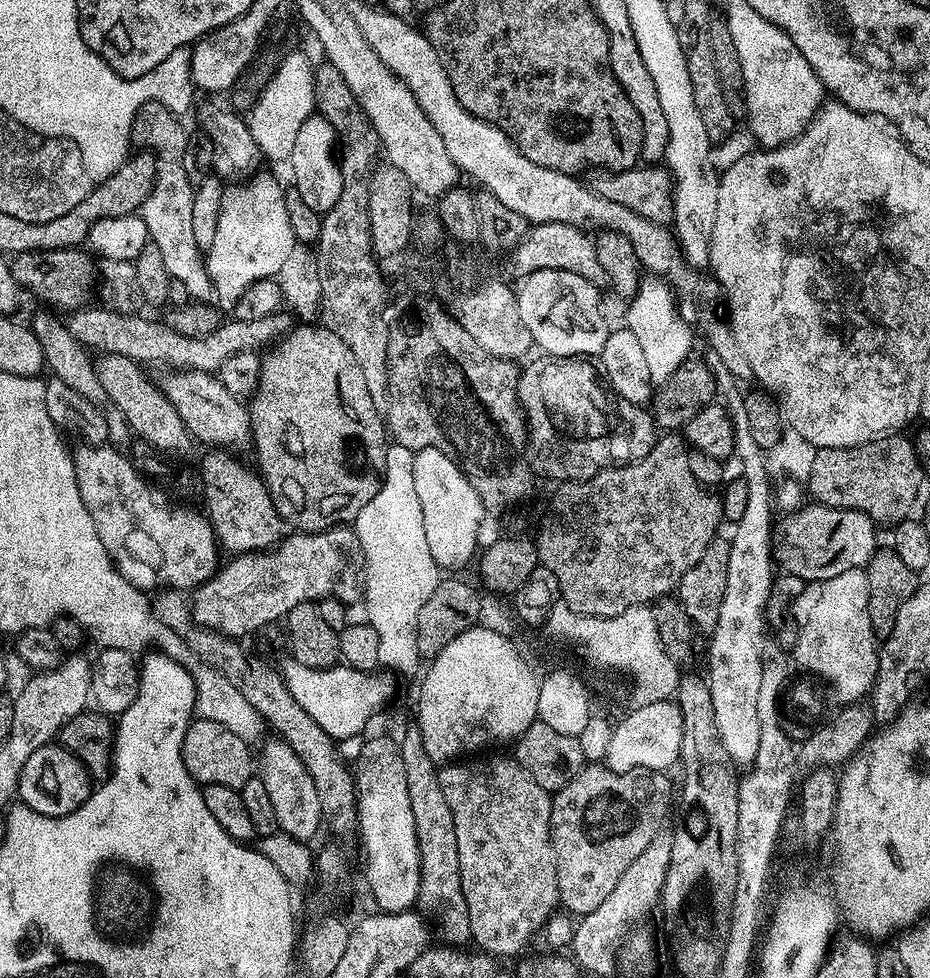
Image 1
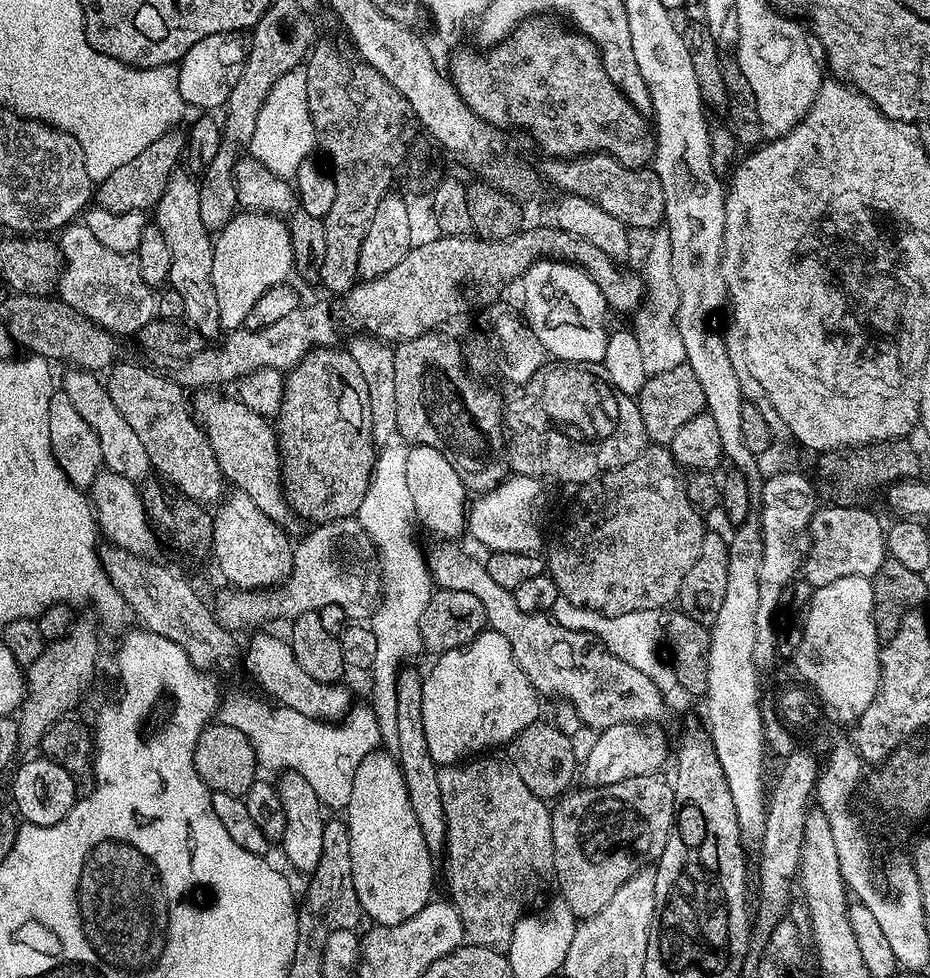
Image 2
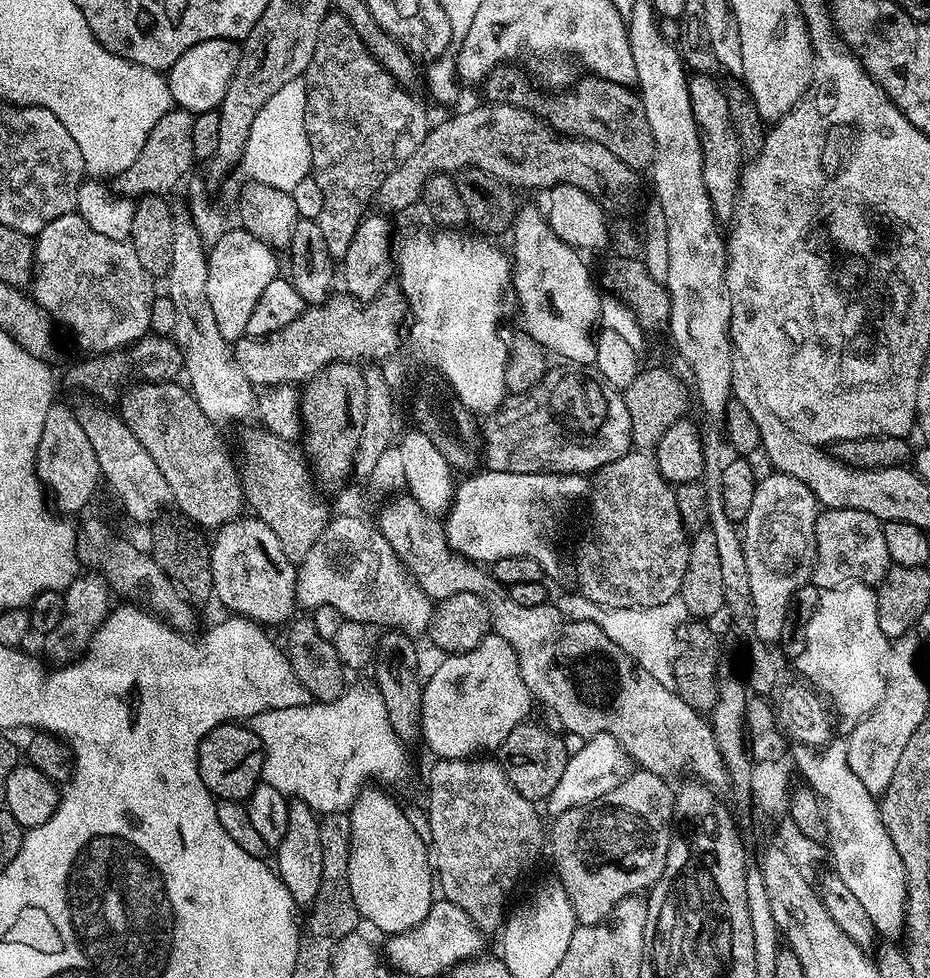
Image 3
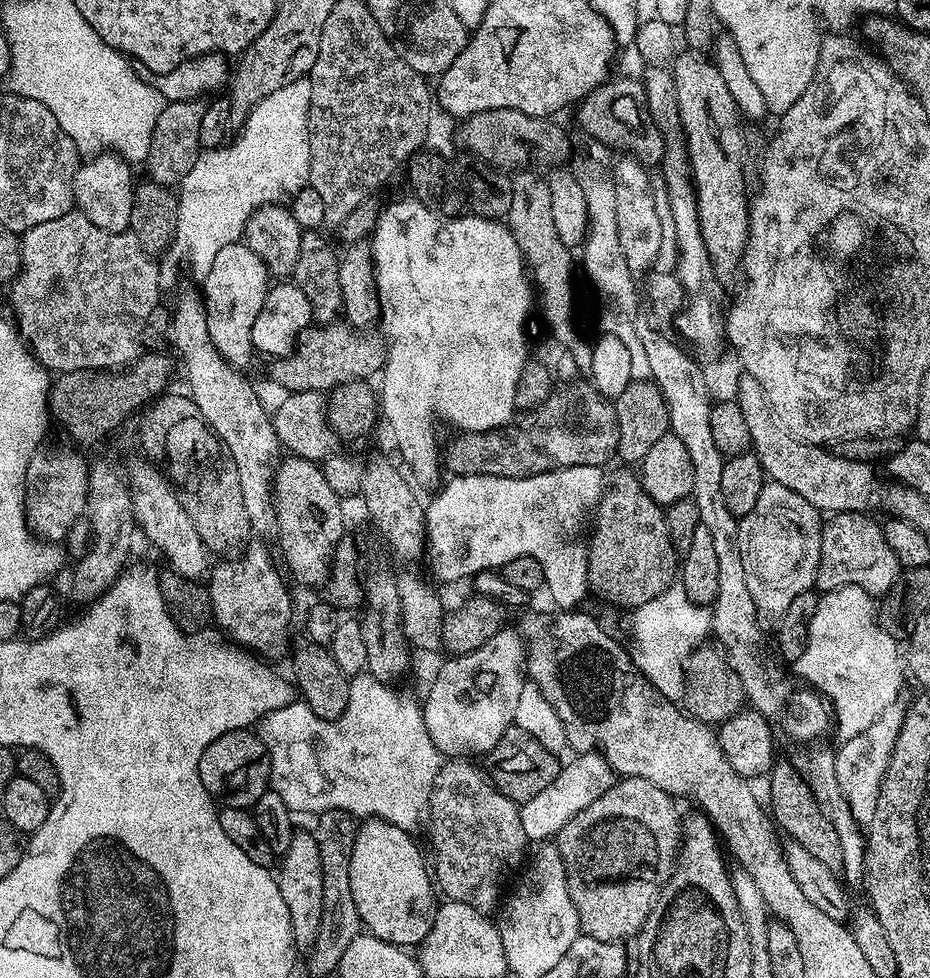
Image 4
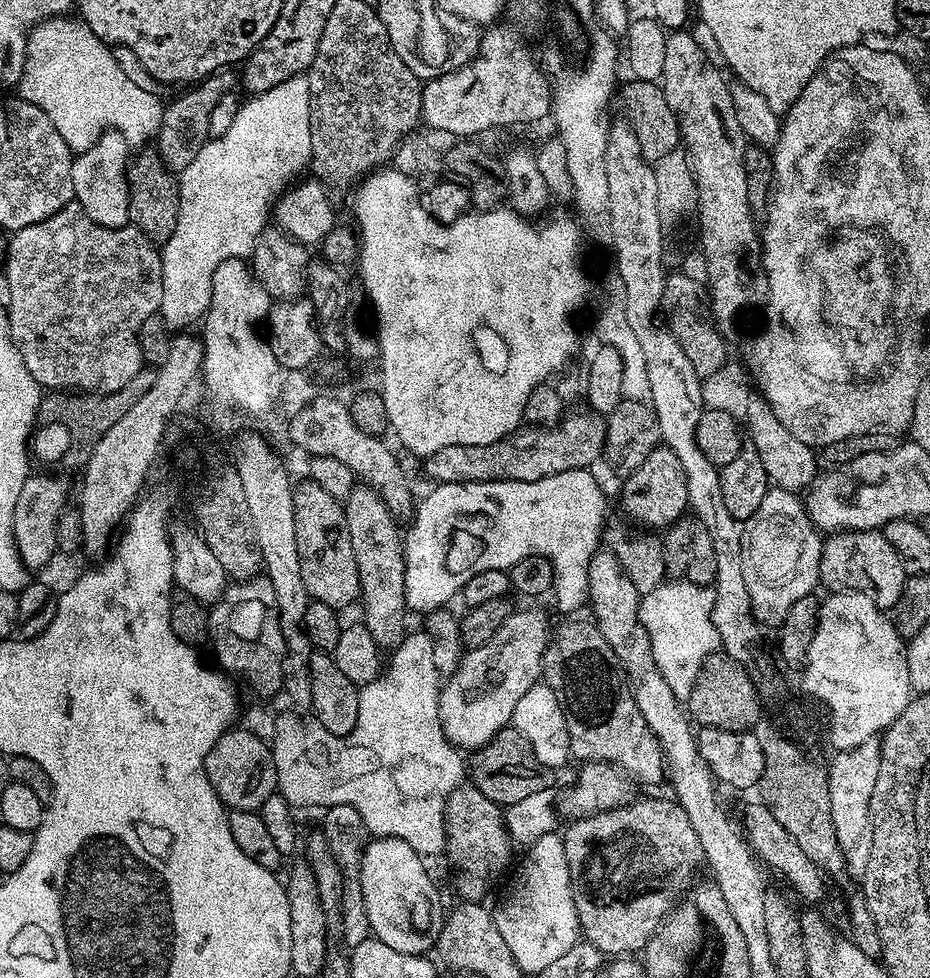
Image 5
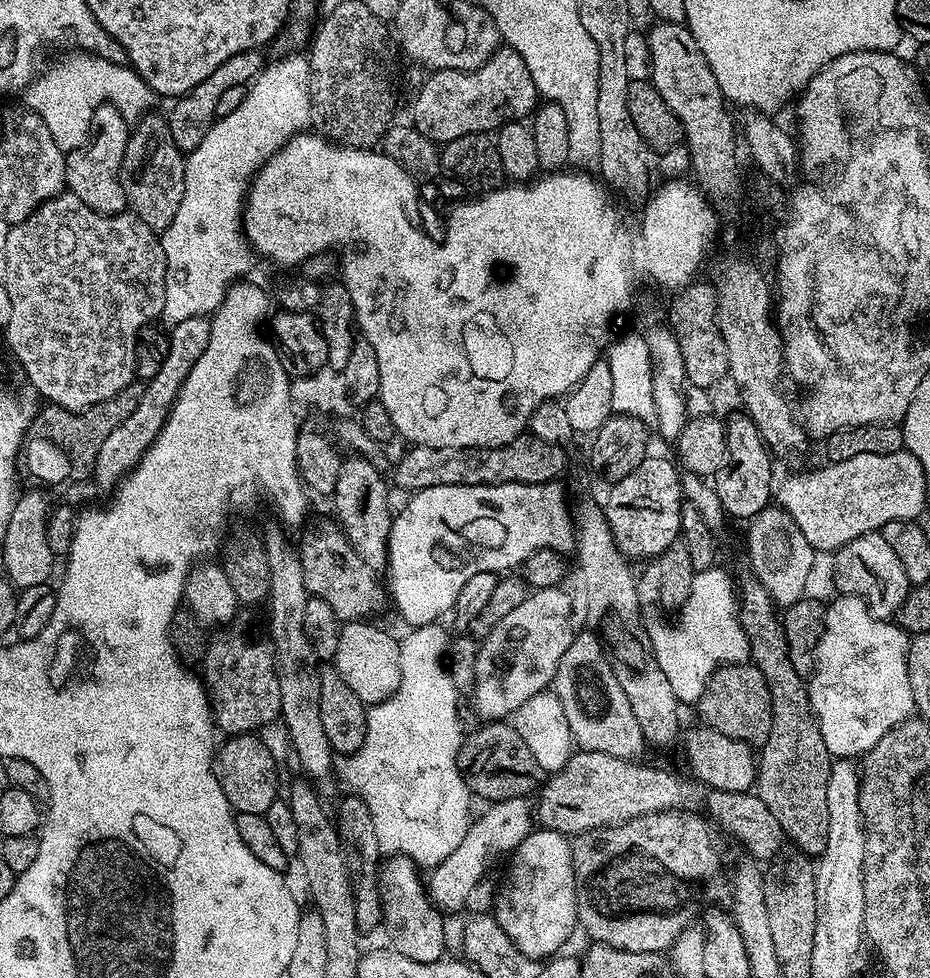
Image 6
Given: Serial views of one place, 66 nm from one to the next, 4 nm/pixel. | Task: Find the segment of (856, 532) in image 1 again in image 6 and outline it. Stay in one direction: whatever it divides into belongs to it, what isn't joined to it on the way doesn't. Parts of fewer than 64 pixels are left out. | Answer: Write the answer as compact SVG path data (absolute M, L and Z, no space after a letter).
M883 531L867 532L854 538L854 542L846 542L846 546L836 549L831 560L832 580L836 583L837 593L862 598L870 614L879 620L892 620L899 613L902 602L906 602L908 597L910 585L906 570L902 570L902 562L887 544Z

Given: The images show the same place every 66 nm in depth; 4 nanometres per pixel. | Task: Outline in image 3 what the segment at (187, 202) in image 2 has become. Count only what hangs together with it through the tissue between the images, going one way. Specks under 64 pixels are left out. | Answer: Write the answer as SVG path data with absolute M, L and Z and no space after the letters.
M177 211L175 218L174 255L166 277L166 295L174 302L176 313L172 336L184 355L182 368L186 376L188 372L187 387L206 418L210 418L217 426L236 424L251 416L253 419L258 412L257 389L246 378L246 374L238 370L230 342L222 338L218 322L214 322L214 310L210 310L210 297L206 294L209 254L206 241L192 223L187 211Z

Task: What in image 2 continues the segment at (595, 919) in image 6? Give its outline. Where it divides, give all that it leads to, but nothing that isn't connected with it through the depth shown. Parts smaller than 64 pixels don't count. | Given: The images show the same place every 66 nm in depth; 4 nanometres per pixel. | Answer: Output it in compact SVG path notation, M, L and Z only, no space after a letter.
M653 774L626 778L622 782L606 786L580 786L580 789L577 787L555 801L551 809L552 871L554 881L556 880L560 887L559 899L564 900L566 906L570 906L576 917L598 914L598 910L602 910L602 906L606 906L606 902L614 898L622 882L660 859L676 819L672 785L662 777L663 775Z

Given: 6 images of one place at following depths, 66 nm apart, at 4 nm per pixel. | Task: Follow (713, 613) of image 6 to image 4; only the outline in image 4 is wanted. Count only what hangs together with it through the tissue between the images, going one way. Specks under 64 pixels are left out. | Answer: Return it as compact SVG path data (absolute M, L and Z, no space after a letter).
M673 586L660 596L650 598L650 602L639 604L631 616L632 640L636 643L634 659L639 671L647 677L655 691L657 688L664 695L661 697L665 701L683 701L684 665L694 649L709 639L709 613L701 605L694 603L684 588Z

